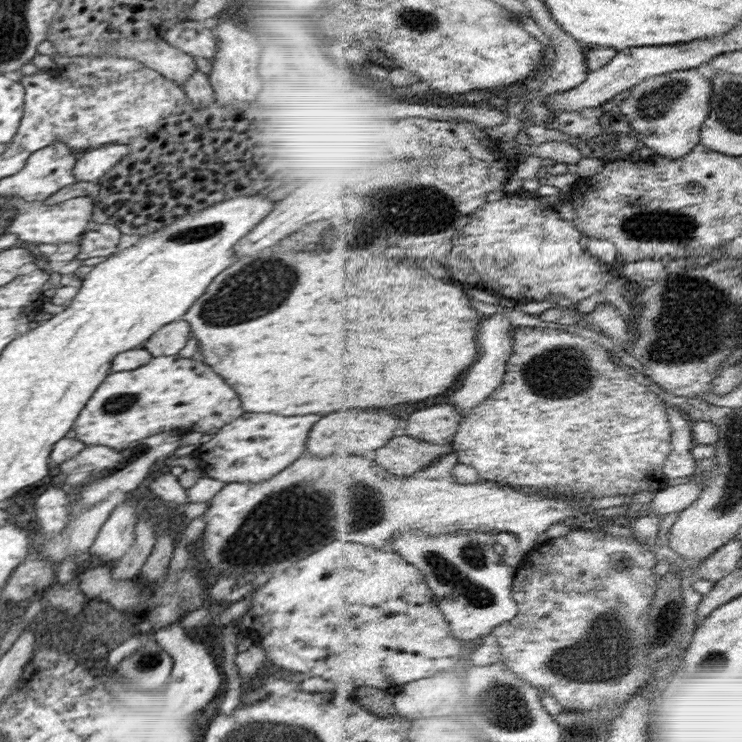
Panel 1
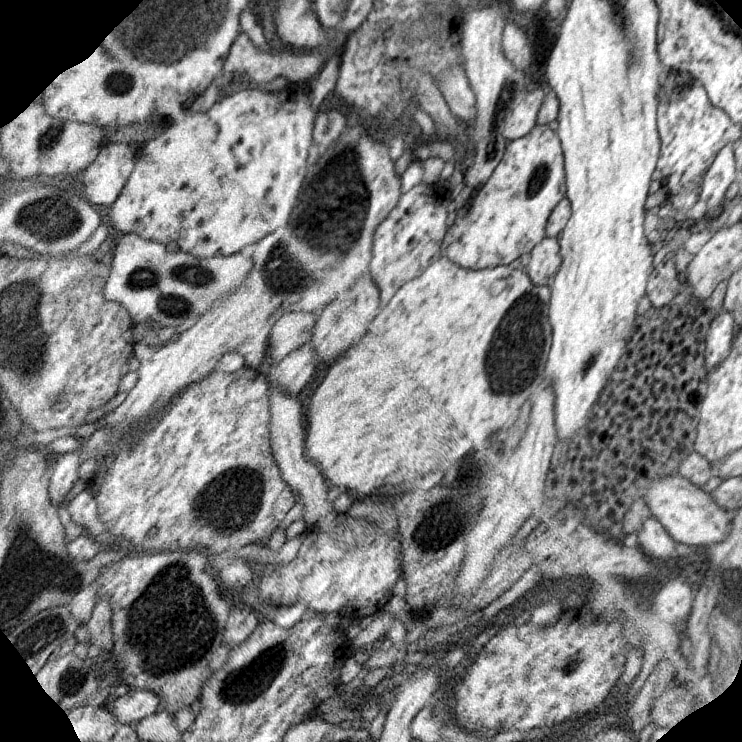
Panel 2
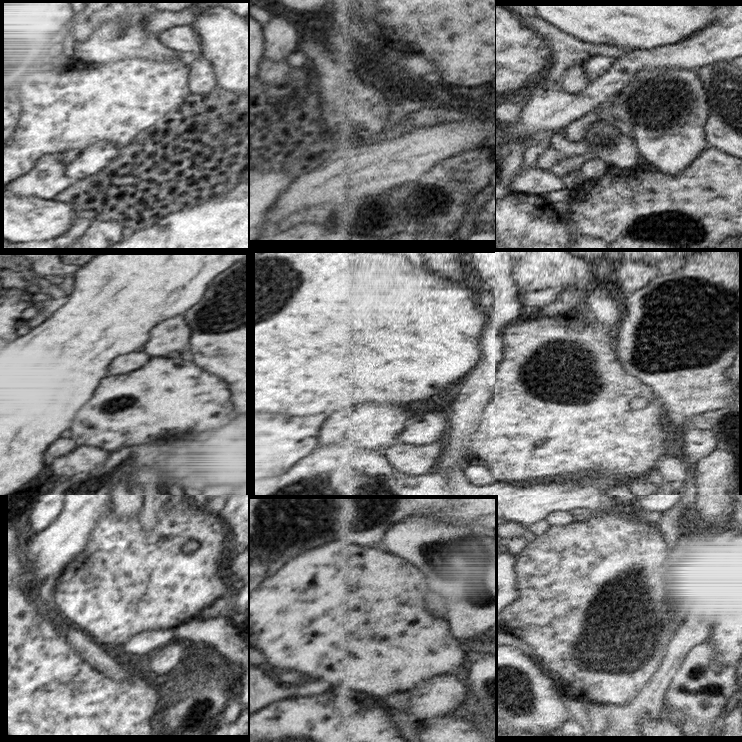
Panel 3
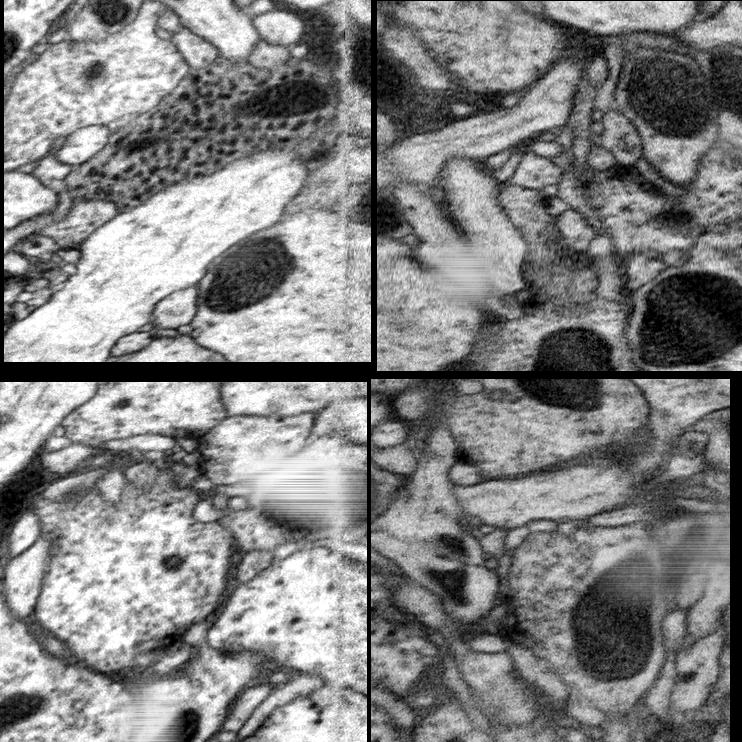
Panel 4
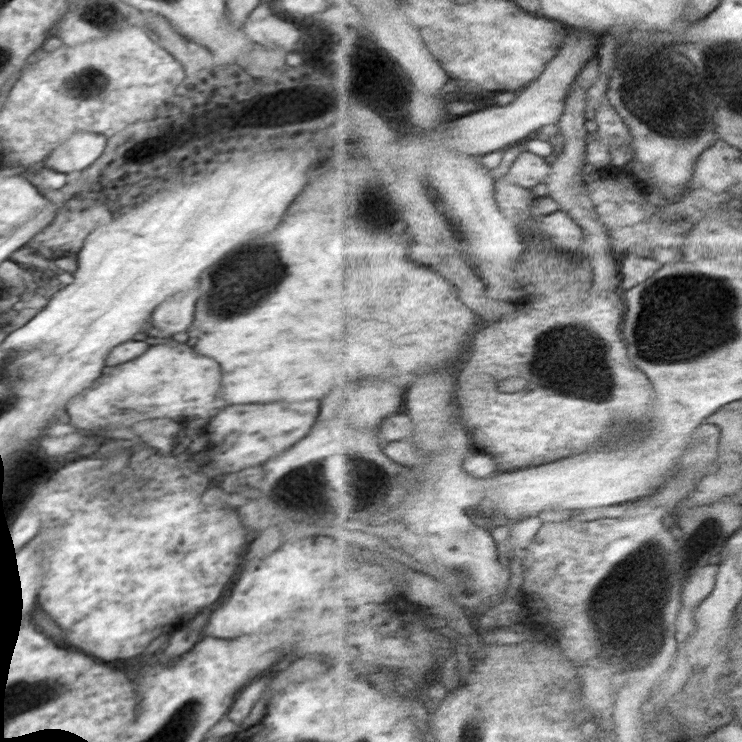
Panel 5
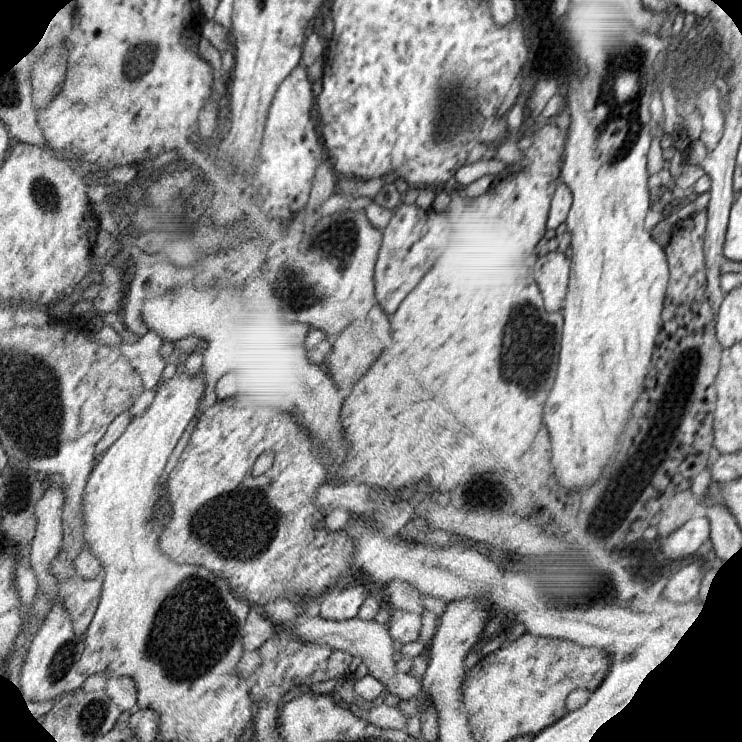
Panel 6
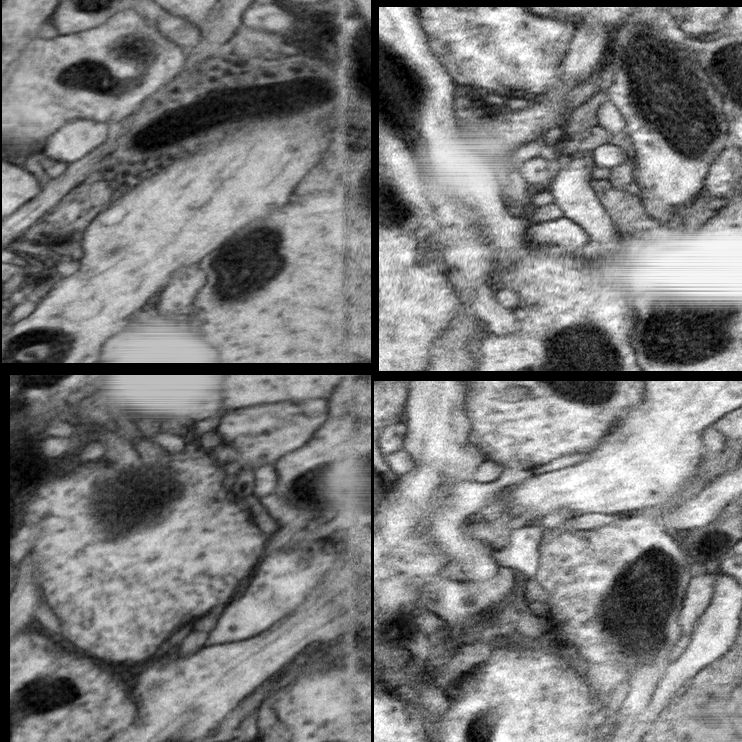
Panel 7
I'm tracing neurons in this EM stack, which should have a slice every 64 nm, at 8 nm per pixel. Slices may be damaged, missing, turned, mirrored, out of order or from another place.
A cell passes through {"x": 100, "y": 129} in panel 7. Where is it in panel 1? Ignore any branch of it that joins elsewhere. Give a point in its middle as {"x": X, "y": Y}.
{"x": 98, "y": 162}

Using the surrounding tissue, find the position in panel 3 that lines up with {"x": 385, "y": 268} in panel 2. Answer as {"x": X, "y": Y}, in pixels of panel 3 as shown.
{"x": 298, "y": 444}

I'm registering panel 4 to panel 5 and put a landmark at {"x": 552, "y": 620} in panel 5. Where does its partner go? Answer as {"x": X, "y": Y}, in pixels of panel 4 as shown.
{"x": 540, "y": 627}

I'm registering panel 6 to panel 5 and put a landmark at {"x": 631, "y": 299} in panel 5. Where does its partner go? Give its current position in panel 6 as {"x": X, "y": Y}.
{"x": 240, "y": 607}

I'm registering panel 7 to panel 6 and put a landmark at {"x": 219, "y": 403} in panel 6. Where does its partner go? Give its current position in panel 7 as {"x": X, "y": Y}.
{"x": 504, "y": 466}

